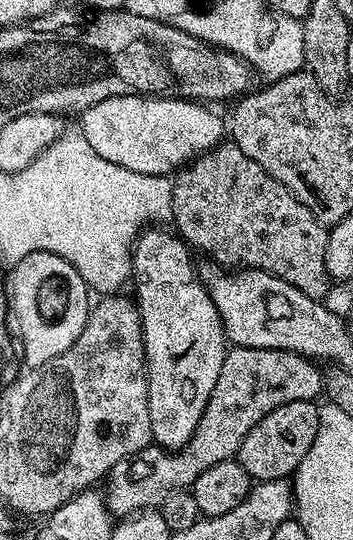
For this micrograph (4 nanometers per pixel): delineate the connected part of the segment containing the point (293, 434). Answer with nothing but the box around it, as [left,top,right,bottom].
[235,401,319,482]

